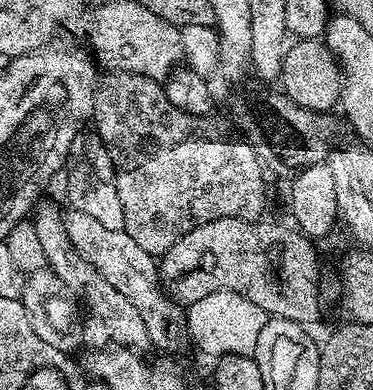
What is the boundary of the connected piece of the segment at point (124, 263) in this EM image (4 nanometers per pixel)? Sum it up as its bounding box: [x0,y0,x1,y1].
[65,210,190,353]

